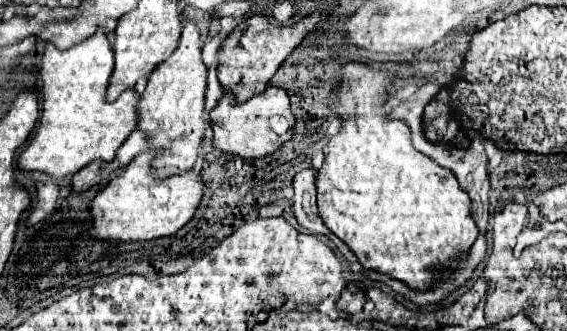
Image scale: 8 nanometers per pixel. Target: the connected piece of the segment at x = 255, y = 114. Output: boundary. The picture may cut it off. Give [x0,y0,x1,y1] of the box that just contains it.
[210,85,294,159]

